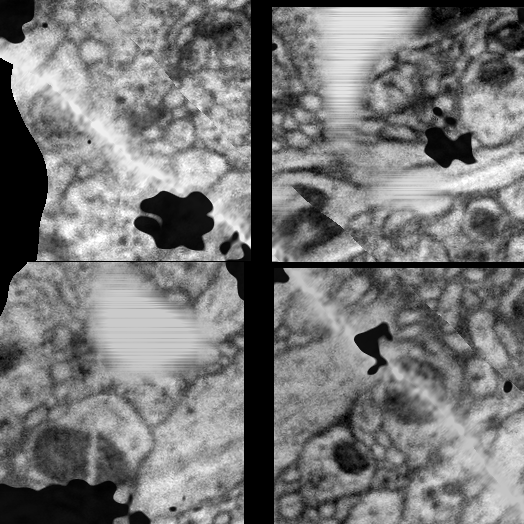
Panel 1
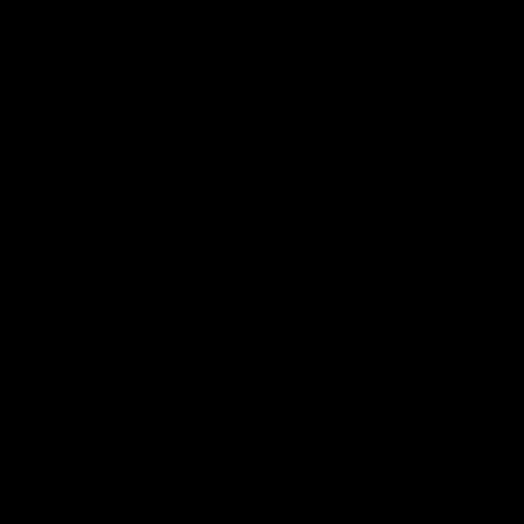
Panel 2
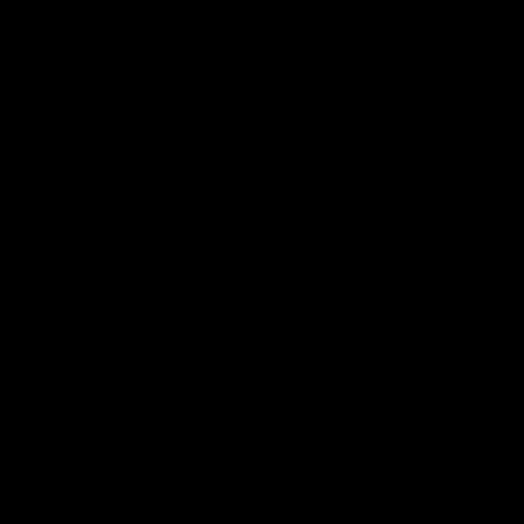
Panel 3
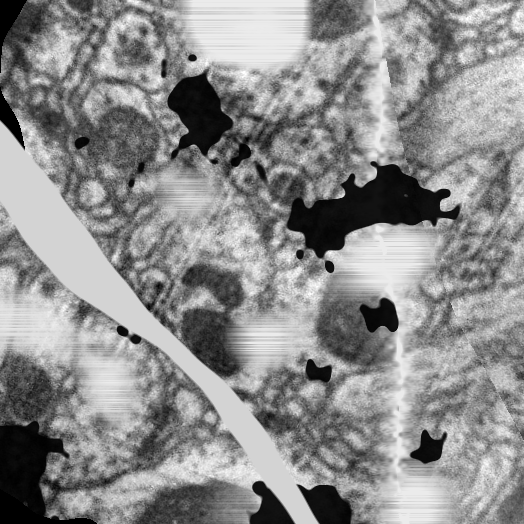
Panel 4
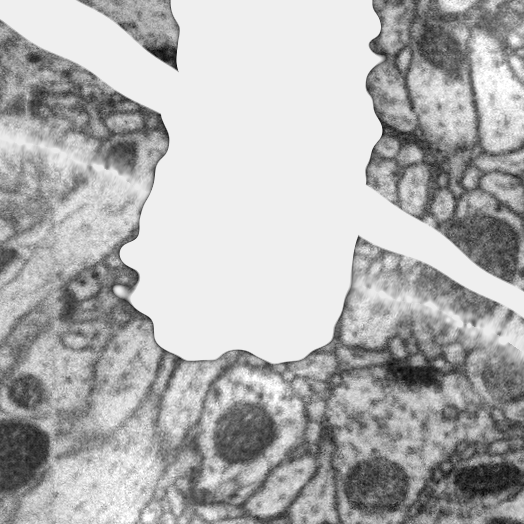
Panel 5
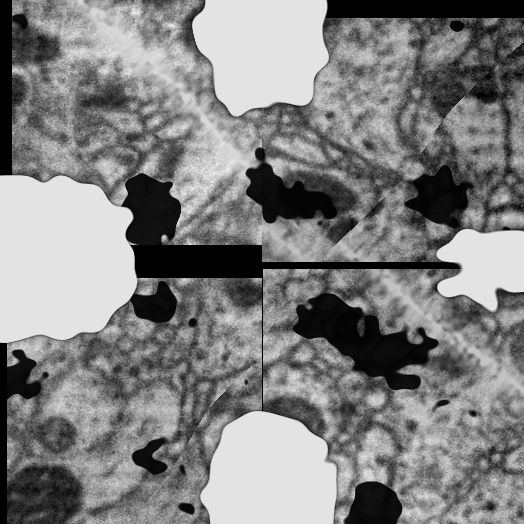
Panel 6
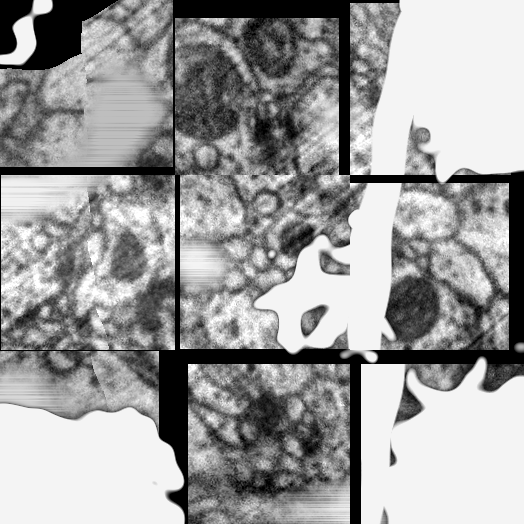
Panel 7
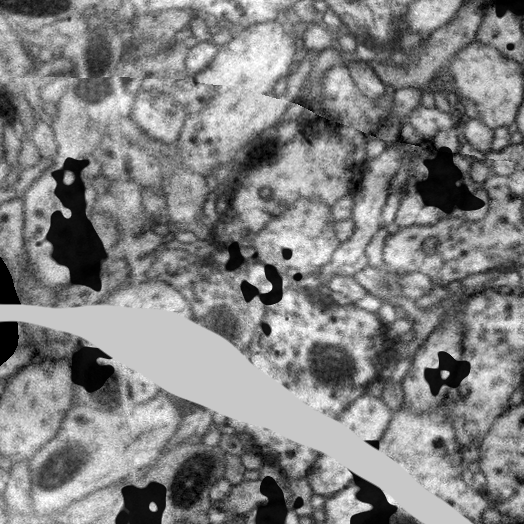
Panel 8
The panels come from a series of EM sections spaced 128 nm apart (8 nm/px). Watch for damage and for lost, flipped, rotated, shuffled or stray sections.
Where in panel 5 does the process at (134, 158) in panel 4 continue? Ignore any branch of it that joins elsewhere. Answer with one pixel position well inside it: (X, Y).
(482, 260)

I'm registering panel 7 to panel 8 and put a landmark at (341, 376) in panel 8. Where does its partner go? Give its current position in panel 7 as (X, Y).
(415, 298)

